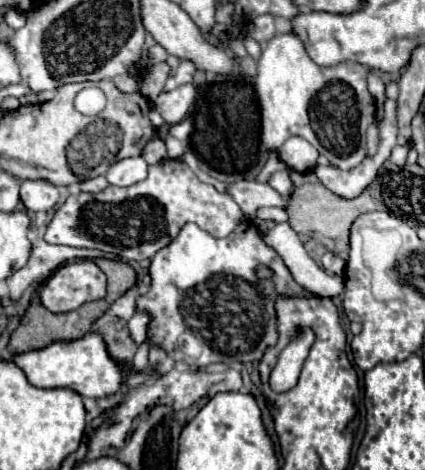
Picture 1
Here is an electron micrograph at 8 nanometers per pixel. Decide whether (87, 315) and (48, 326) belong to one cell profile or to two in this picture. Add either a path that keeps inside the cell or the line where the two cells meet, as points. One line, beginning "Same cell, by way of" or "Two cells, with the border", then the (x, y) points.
Same cell, by way of (68, 329)

